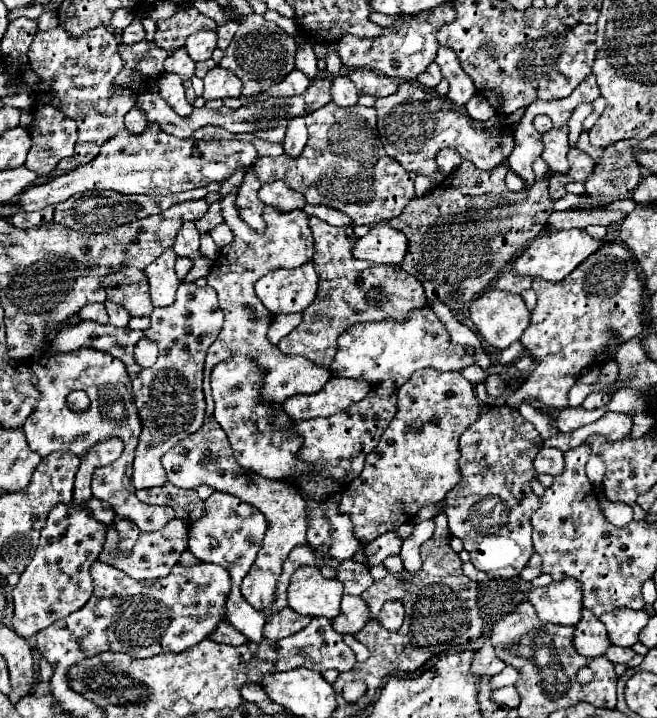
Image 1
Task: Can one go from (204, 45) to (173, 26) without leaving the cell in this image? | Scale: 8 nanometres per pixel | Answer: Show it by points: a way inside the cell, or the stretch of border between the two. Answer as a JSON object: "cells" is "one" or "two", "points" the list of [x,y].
{"cells":"two","points":[[185,46],[186,41],[188,40],[188,37],[190,37],[190,35],[200,32],[204,29],[217,30]]}

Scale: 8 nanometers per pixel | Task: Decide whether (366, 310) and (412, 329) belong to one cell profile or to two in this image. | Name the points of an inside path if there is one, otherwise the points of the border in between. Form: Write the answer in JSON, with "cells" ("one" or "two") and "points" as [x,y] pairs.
{"cells":"two","points":[[329,369],[338,350],[338,337],[352,330],[354,325],[385,321],[386,319],[406,322],[413,312],[417,312],[417,310],[427,306]]}

